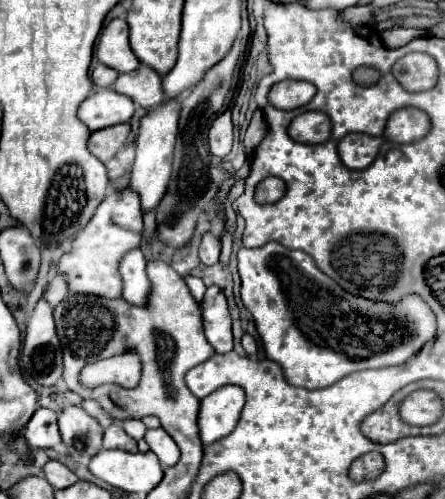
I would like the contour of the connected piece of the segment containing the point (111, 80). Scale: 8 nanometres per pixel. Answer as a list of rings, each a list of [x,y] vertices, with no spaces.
[[[97,64],[95,70],[91,72],[93,84],[99,86],[99,88],[111,88],[111,84],[115,84],[117,76],[119,76],[119,74],[117,74],[113,68],[107,68],[105,64]]]

